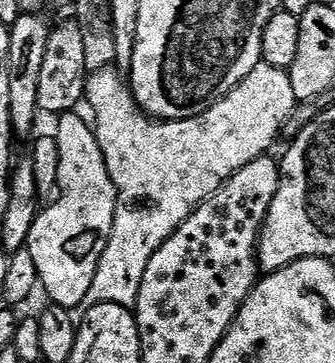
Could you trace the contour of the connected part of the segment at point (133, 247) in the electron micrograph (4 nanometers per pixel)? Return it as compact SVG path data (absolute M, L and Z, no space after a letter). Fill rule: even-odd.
M263 63L254 67L254 71L250 71L242 83L238 83L238 87L231 89L205 113L185 121L157 121L141 111L132 97L131 88L127 84L120 85L122 74L115 67L100 69L97 73L96 70L89 72L87 78L84 101L92 108L90 121L96 131L98 147L102 147L102 159L106 159L106 171L110 171L110 179L116 188L116 210L106 251L102 251L102 259L98 259L98 271L94 271L94 283L90 283L86 299L70 310L77 327L95 305L114 303L135 310L142 275L146 275L146 267L158 247L162 247L162 243L166 243L166 239L178 231L180 224L203 201L213 197L235 173L242 171L242 167L265 156L271 150L268 148L275 143L280 129L282 133L298 108L294 87L290 87L288 70Z

